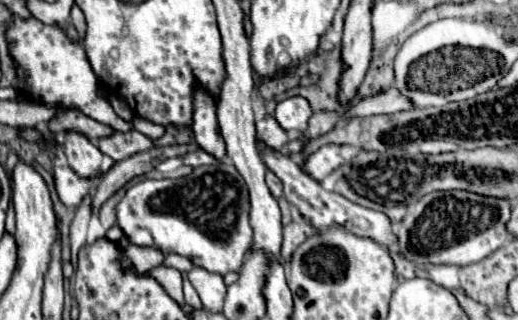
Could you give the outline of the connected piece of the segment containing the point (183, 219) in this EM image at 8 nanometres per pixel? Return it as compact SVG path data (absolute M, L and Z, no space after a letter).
M227 157L219 165L195 167L191 171L191 175L187 175L187 177L179 177L179 179L145 179L141 183L129 187L127 193L123 195L123 199L115 207L115 217L117 217L117 225L125 231L125 237L119 241L121 249L125 249L131 243L133 245L149 245L149 247L155 247L163 253L179 253L179 255L185 255L185 257L191 257L191 259L201 259L201 267L205 267L211 273L219 273L219 275L225 275L229 271L239 271L239 267L243 265L243 257L245 257L249 245L253 243L253 231L251 231L251 225L249 225L249 191L245 189L245 181L241 181L241 175L237 173L235 165Z

